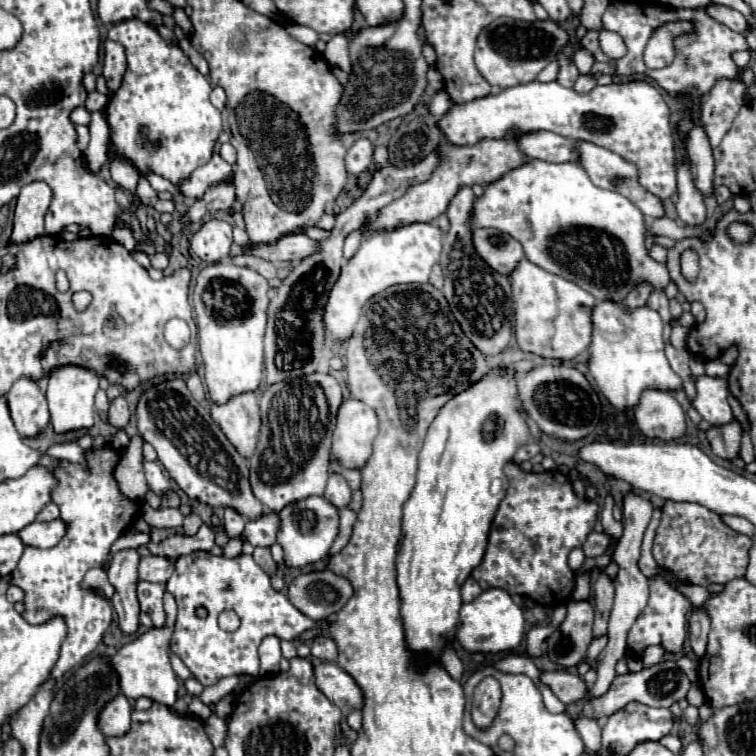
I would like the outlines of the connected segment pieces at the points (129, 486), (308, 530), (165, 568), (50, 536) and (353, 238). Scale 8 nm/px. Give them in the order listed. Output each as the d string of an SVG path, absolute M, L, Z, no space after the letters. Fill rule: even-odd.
M134 435L126 451L122 453L122 461L118 463L118 469L114 471L114 477L120 489L130 499L140 499L140 501L144 501L148 493L148 485L146 485L144 469L142 469L142 443L144 443L142 437Z
M306 497L302 501L286 505L276 515L280 519L276 543L284 549L286 567L304 567L328 555L328 549L338 535L338 509L330 501L324 497Z
M144 555L144 557L140 559L138 573L140 573L142 579L146 579L146 581L166 583L166 581L170 579L170 575L174 573L174 565L172 565L168 559L164 559L164 557Z
M62 519L50 521L50 523L30 523L24 529L18 531L18 537L22 539L24 545L38 547L38 549L50 549L54 547L66 533L66 525Z
M358 229L346 237L346 241L344 241L344 257L346 259L350 259L356 253L360 241L362 241L362 229Z

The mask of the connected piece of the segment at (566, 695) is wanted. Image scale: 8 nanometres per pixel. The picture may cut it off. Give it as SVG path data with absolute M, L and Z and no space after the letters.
M550 671L540 675L540 683L546 685L562 703L572 703L586 697L586 683L582 677L568 671Z

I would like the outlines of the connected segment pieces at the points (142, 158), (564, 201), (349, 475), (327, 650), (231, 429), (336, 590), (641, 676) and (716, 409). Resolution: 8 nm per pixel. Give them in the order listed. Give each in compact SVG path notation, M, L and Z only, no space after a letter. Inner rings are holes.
M138 19L114 23L108 31L108 39L122 43L128 59L128 69L124 73L122 85L106 105L106 119L112 129L112 149L132 161L138 171L154 171L172 183L186 179L196 167L210 161L214 143L222 131L220 111L208 99L212 91L210 81L198 73L198 69L190 63L188 55L184 55L178 45L170 45L150 23Z
M530 159L520 167L514 167L504 177L492 181L484 187L484 195L476 197L474 209L470 215L470 227L494 227L502 233L512 235L524 247L524 255L534 265L574 281L598 301L606 297L622 301L628 291L642 279L648 279L654 287L658 285L658 275L668 275L668 269L648 257L644 247L644 215L640 209L622 197L620 193L596 187L580 163L546 163Z
M334 463L334 467L336 467L336 471L338 473L342 473L344 477L346 477L346 481L348 481L348 485L350 485L350 489L358 489L360 487L360 471L358 469L342 469L340 465L336 465Z
M316 637L312 641L312 655L322 659L322 661L336 661L336 643L328 637Z
M240 393L226 403L210 403L210 415L244 457L252 457L260 431L260 409L254 393Z
M330 569L300 573L288 587L288 601L306 617L326 619L352 597L352 585Z
M662 661L658 665L652 665L648 669L642 669L638 673L626 673L626 675L616 675L616 679L612 681L610 689L606 695L602 695L600 699L594 699L584 705L582 715L590 717L590 719L600 719L600 717L608 717L610 713L616 713L618 709L626 707L632 701L650 705L650 707L670 707L672 703L680 701L682 697L686 697L690 689L690 681L688 677L682 673L682 669L678 667L676 661Z
M690 357L690 369L696 377L696 397L690 401L690 405L712 425L732 421L734 417L728 405L728 381L706 375L704 361L698 357Z

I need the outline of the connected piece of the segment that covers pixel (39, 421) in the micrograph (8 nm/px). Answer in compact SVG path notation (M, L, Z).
M20 377L18 381L14 381L6 399L10 405L12 421L20 435L34 437L48 425L50 413L46 405L46 395L40 391L38 381L30 377Z

